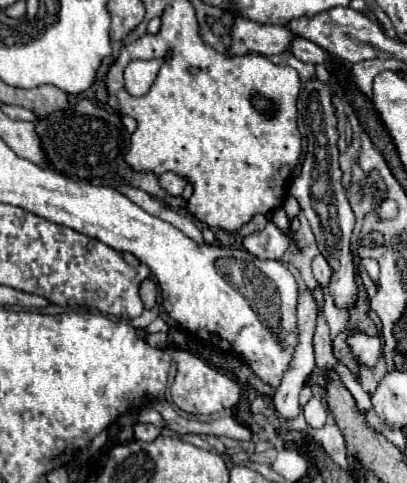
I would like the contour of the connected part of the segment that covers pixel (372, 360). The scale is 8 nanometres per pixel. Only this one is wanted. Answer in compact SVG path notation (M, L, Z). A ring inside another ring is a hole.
M355 333L347 339L355 359L367 363L367 365L375 365L377 359L379 359L379 351L381 351L381 341L379 337L369 337L369 335L363 335L363 333Z

